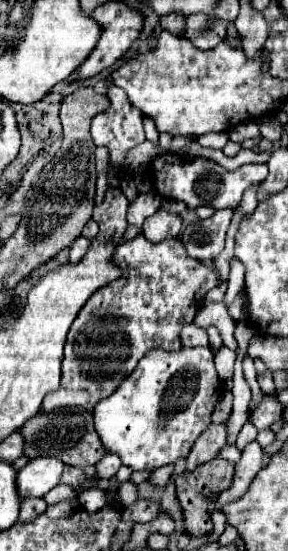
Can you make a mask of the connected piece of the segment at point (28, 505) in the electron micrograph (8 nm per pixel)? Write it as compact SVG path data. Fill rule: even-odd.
M24 499L18 521L30 521L30 519L42 515L42 513L46 511L46 507L48 507L48 505L46 505L44 499Z

